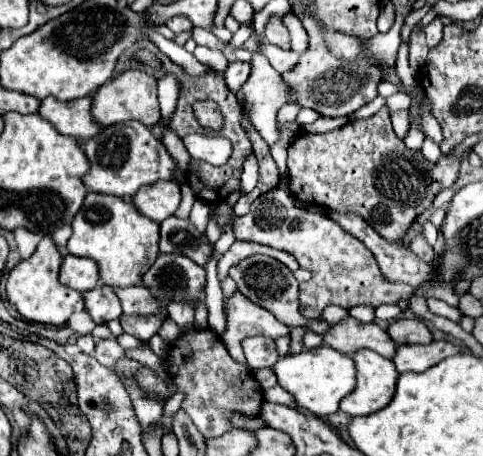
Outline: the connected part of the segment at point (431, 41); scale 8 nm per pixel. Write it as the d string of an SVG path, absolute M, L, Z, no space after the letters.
M435 17L427 27L425 27L425 39L427 39L427 47L437 47L437 43L441 41L441 31L443 31L443 23Z

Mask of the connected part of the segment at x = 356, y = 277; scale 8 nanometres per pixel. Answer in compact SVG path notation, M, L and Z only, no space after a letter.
M273 189L265 195L261 195L259 199L255 199L251 203L251 211L243 217L235 217L233 221L233 231L235 237L239 241L255 241L261 245L269 245L281 251L291 253L301 269L311 271L311 279L307 283L299 285L299 303L301 303L301 313L309 319L317 319L321 315L321 311L327 305L339 305L343 309L351 309L355 305L369 305L369 307L379 307L383 303L397 303L403 297L411 297L413 291L393 291L393 285L381 275L373 253L353 235L349 235L347 231L341 229L341 225L337 225L337 221L333 221L329 215L325 213L311 213L307 209L299 209L295 207L291 195L283 189Z

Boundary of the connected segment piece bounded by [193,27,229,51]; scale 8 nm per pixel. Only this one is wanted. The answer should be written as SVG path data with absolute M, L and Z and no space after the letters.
M193 27L193 39L195 39L197 45L203 45L203 47L209 47L209 49L215 49L215 51L225 51L229 47L227 41L221 41L211 31L205 31L205 29L199 29L199 27Z

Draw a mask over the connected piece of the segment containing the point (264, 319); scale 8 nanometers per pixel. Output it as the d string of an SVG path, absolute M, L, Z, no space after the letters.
M235 293L231 299L225 301L225 305L227 305L227 327L221 339L227 351L231 353L231 357L247 367L250 374L255 376L256 371L248 366L241 341L253 335L279 339L279 337L291 335L291 329L285 323L281 323L271 311L251 303L241 293Z

